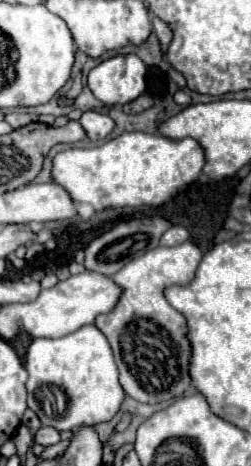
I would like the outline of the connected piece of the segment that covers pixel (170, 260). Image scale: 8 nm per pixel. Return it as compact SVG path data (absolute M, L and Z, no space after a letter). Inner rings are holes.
M185 241L175 247L155 247L155 249L147 251L145 255L135 257L135 261L129 261L119 273L115 273L111 277L115 281L115 285L119 285L123 289L123 293L121 293L115 309L107 315L99 315L95 319L95 325L107 337L107 341L113 349L115 363L119 367L121 387L125 389L125 393L129 397L133 397L141 403L165 407L171 401L177 401L179 397L183 397L185 391L191 387L191 377L189 377L191 349L189 349L185 319L181 313L177 313L167 303L167 299L163 297L163 289L169 285L187 285L195 277L199 261L201 261L201 249L195 243Z

